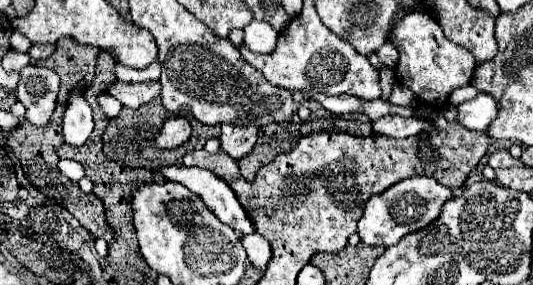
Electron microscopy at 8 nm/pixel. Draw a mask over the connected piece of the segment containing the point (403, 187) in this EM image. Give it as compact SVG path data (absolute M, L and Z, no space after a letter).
M410 177L410 179L398 181L392 187L388 187L384 193L372 195L366 201L364 215L358 221L358 237L362 243L370 247L376 247L376 245L390 247L396 241L400 241L404 235L420 231L426 225L430 225L434 219L438 219L444 203L452 197L454 197L452 189L440 185L432 177Z

